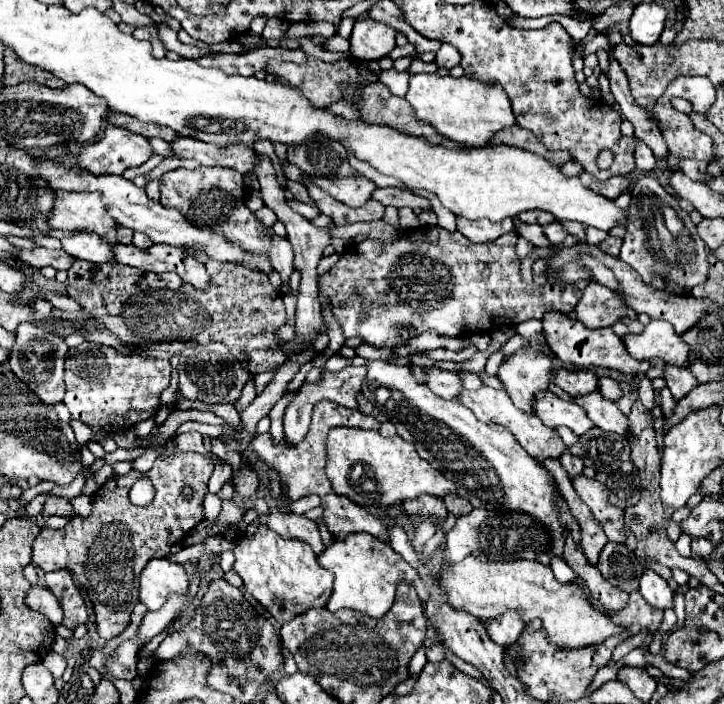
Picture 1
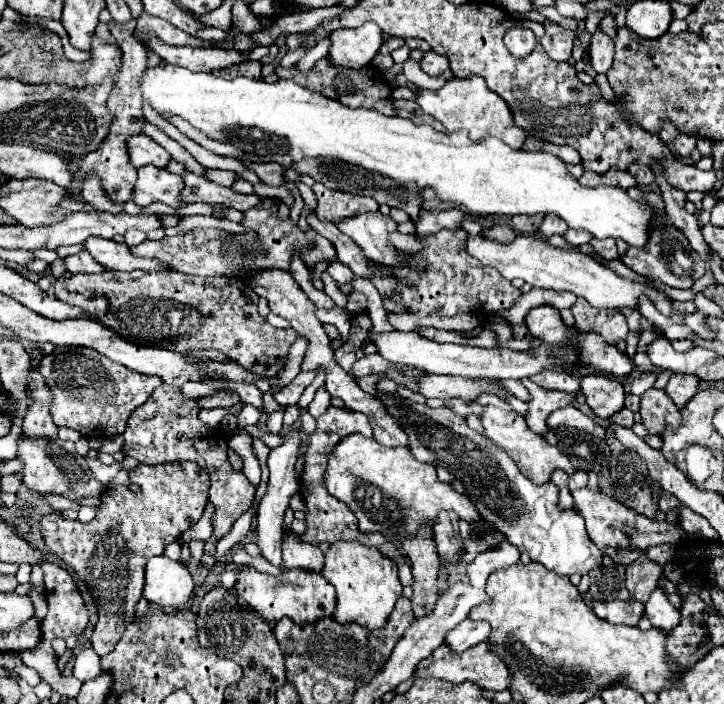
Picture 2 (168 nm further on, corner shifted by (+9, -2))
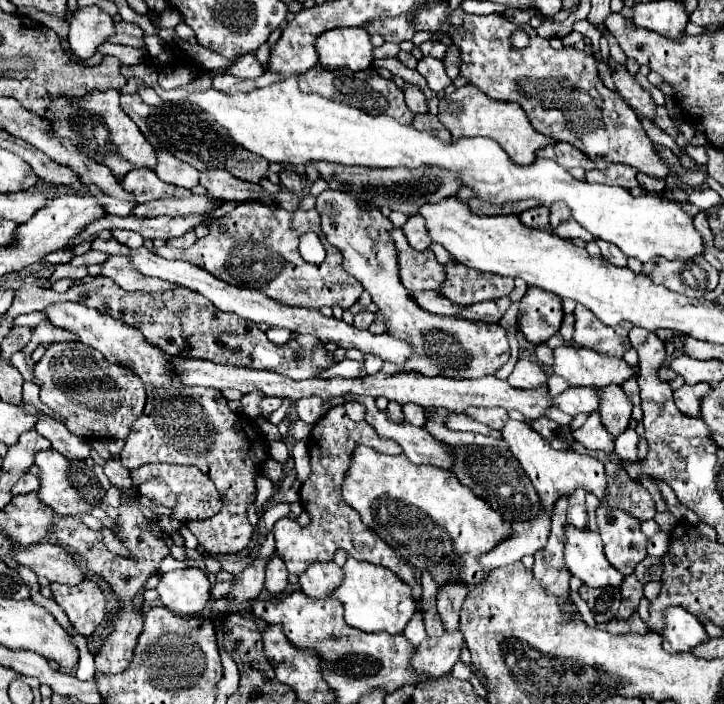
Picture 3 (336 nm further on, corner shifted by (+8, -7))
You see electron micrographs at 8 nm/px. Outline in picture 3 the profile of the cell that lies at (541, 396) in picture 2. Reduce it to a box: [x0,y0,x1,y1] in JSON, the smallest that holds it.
[554,388,598,412]

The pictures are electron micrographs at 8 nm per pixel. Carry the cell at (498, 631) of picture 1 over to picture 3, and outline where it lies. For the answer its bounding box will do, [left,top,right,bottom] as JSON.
[414,630,464,676]

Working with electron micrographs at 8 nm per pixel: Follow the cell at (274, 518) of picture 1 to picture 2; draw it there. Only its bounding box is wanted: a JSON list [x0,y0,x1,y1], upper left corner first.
[283,535,325,573]

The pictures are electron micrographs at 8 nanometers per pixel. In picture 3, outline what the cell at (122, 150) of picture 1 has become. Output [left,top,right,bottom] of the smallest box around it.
[152,150,198,188]

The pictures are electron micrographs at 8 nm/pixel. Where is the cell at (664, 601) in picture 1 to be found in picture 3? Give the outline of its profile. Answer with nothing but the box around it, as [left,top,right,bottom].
[660,606,708,652]

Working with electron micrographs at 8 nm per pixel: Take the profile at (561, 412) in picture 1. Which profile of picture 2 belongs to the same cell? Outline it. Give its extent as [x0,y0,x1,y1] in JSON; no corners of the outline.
[547,405,605,437]

